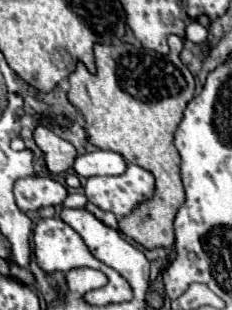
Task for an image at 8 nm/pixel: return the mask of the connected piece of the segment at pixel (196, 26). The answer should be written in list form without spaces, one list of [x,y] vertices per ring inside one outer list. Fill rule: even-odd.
[[[191,22],[185,30],[185,36],[195,42],[195,44],[201,44],[205,38],[207,38],[207,28],[203,28],[199,22]]]

